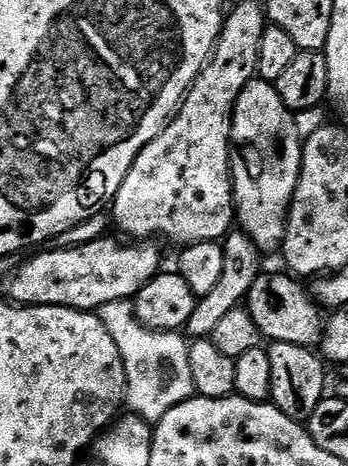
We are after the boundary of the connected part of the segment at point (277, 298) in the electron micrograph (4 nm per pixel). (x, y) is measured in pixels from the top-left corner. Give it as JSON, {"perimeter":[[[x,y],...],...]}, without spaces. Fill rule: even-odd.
{"perimeter":[[[263,272],[256,279],[248,298],[248,308],[252,319],[256,319],[256,327],[262,332],[267,342],[296,343],[314,347],[322,340],[324,332],[324,313],[311,290],[306,289],[299,278],[289,272]]]}

